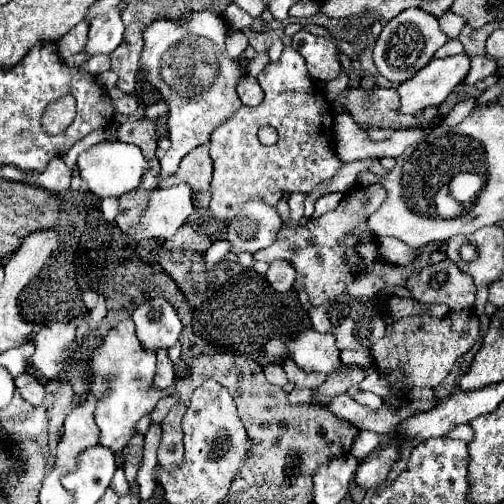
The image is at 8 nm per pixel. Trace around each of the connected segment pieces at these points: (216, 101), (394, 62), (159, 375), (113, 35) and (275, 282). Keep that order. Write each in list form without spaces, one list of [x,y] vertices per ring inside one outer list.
[[[205,7],[185,15],[185,19],[157,19],[143,31],[141,69],[147,81],[161,93],[169,107],[171,147],[161,159],[161,177],[179,169],[181,159],[195,147],[209,141],[213,129],[231,119],[241,101],[235,93],[237,81],[245,75],[243,61],[231,59],[225,49],[227,23],[219,11]]]
[[[405,9],[383,27],[373,49],[373,61],[385,79],[403,83],[411,79],[419,69],[423,69],[433,59],[433,53],[447,43],[447,39],[449,37],[439,29],[439,23],[433,15],[421,9]]]
[[[159,351],[157,353],[157,373],[155,373],[155,379],[153,379],[153,387],[155,389],[167,389],[175,379],[175,371],[173,371],[173,365],[167,357],[167,351]]]
[[[115,7],[107,15],[95,17],[89,23],[89,39],[85,45],[87,55],[109,55],[123,41],[123,21],[121,11]]]
[[[277,261],[277,263],[271,263],[265,278],[272,289],[285,293],[292,289],[295,282],[295,271],[293,271],[293,267],[289,267],[289,263]]]

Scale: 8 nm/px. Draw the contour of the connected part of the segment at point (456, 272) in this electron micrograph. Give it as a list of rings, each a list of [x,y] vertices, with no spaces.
[[[445,259],[411,275],[407,283],[413,299],[419,303],[443,303],[451,311],[475,307],[475,283],[453,261]]]

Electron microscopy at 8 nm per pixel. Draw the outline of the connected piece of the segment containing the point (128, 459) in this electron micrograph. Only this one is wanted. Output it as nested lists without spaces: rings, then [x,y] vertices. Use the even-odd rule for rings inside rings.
[[[135,435],[135,437],[129,441],[127,449],[123,451],[123,457],[125,457],[123,471],[125,471],[125,475],[127,475],[129,483],[131,483],[131,491],[133,491],[133,493],[139,493],[139,487],[137,487],[135,477],[137,477],[137,469],[139,469],[139,465],[141,465],[141,457],[143,457],[141,445],[143,445],[143,435]]]

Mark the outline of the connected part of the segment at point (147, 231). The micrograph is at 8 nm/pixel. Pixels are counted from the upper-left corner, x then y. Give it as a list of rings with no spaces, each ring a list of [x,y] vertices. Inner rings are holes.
[[[187,183],[163,189],[159,187],[151,193],[141,225],[137,225],[133,231],[127,233],[127,241],[135,243],[153,237],[169,239],[187,221],[191,211],[193,211],[191,187]]]

